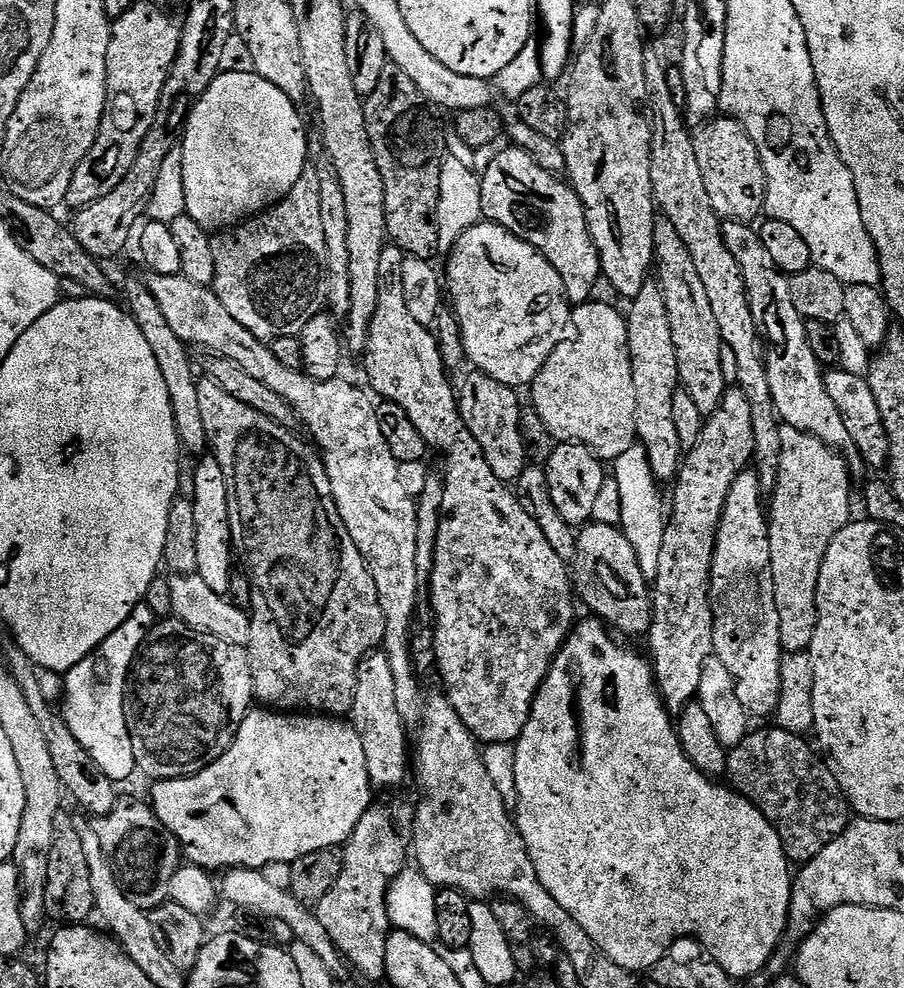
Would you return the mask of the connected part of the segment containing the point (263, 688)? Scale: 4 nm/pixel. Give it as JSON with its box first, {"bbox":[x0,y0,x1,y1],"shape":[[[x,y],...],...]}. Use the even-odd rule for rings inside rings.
{"bbox":[198,378,386,718],"shape":[[[207,378],[198,383],[198,402],[202,413],[202,426],[208,435],[208,443],[216,460],[222,466],[222,474],[226,478],[228,505],[230,506],[230,534],[235,555],[249,568],[252,581],[252,607],[250,609],[250,638],[246,645],[248,661],[252,663],[252,686],[254,696],[261,705],[272,710],[283,710],[288,714],[323,714],[333,718],[344,718],[354,706],[354,690],[358,686],[358,670],[366,657],[371,656],[383,645],[386,634],[386,618],[378,598],[378,586],[374,586],[372,572],[368,563],[362,558],[358,546],[354,546],[354,538],[350,538],[350,530],[342,522],[338,514],[338,506],[330,490],[330,478],[324,469],[324,462],[314,451],[311,443],[299,440],[295,431],[278,426],[278,422],[270,422],[266,414],[258,414],[238,398],[230,398],[226,390],[218,382]]]}

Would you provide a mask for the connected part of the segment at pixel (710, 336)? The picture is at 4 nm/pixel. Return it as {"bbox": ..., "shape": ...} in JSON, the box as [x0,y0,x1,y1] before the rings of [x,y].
{"bbox":[654,219,730,418],"shape":[[[657,219],[654,226],[654,250],[654,276],[662,290],[662,298],[666,298],[666,314],[670,314],[670,338],[678,354],[680,388],[690,394],[694,406],[698,406],[698,410],[707,418],[714,414],[714,410],[718,410],[730,387],[726,378],[722,378],[724,339],[714,319],[706,286],[702,286],[702,278],[698,278],[694,258],[690,258],[690,250],[686,250],[682,234],[674,230],[669,220]]]}

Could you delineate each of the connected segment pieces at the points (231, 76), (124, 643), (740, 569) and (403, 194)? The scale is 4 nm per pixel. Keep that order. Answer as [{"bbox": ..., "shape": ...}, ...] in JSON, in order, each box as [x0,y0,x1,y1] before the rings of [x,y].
[{"bbox":[182,70,308,234],"shape":[[[254,70],[221,71],[200,95],[182,137],[182,178],[186,190],[184,211],[210,234],[235,228],[237,224],[269,209],[298,182],[308,159],[308,137],[297,101],[286,98],[274,82],[266,82]]]},{"bbox":[62,603,158,782],"shape":[[[140,603],[78,666],[74,666],[63,677],[64,680],[64,708],[62,715],[70,726],[74,738],[98,762],[102,774],[106,778],[117,782],[128,780],[137,775],[138,769],[134,758],[134,746],[130,742],[130,730],[126,726],[124,713],[124,688],[128,685],[128,674],[132,670],[132,663],[136,660],[136,653],[140,651],[148,631],[157,623],[158,617],[148,609],[148,605]]]},{"bbox":[712,470,785,717],"shape":[[[754,470],[738,474],[726,498],[724,513],[716,535],[716,553],[712,559],[712,625],[714,626],[714,655],[734,674],[738,698],[749,717],[771,717],[776,711],[782,690],[782,661],[785,651],[780,646],[778,606],[774,598],[774,574],[770,566],[769,513],[766,511],[766,492],[760,487],[760,475]]]},{"bbox":[364,66,446,260],"shape":[[[391,66],[382,70],[382,78],[374,94],[364,100],[366,130],[370,134],[378,170],[382,170],[382,182],[386,190],[388,240],[408,256],[417,256],[423,260],[432,260],[438,253],[436,211],[440,208],[440,171],[446,155],[446,128],[440,125],[439,115],[441,113],[428,101],[426,94],[422,94],[422,90],[410,82],[410,77]]]}]

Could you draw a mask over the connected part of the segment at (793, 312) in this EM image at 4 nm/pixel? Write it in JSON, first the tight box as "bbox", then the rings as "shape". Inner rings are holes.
{"bbox":[723,220,866,478],"shape":[[[743,220],[727,221],[723,225],[724,241],[726,250],[734,254],[742,270],[754,322],[760,335],[764,337],[770,394],[777,417],[787,427],[814,434],[814,438],[826,442],[826,446],[843,450],[842,455],[848,462],[848,471],[853,477],[860,478],[860,475],[866,472],[865,462],[859,452],[852,447],[850,430],[846,430],[846,422],[842,414],[838,414],[838,406],[834,406],[830,394],[826,392],[825,369],[818,362],[818,358],[814,358],[810,342],[806,342],[806,321],[798,314],[794,298],[790,298],[788,276],[781,272],[778,266],[774,266],[774,258],[770,258],[766,246],[762,246],[759,231],[752,227],[751,223]]]}

